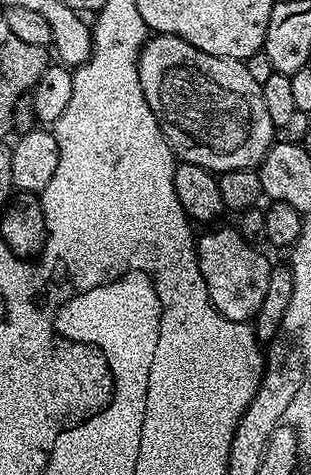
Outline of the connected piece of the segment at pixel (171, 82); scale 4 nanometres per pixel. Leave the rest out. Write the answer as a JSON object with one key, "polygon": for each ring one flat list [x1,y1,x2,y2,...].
{"polygon":[[162,33,160,35,150,36,148,40,146,40,145,46,141,49,141,58,139,59,139,83,143,87,143,95,155,115,159,127,163,131,163,135,169,140,170,147,173,148,174,154,176,154,181,161,199,163,199,167,211,169,218,175,226,173,227,171,235,171,236,169,257,169,262,159,267,155,267,151,273,145,275,140,275,134,273,134,275,133,275,127,271,123,271,115,267,115,267,107,263,104,261,85,255,83,255,79,251,79,251,75,247,72,244,61,236,61,230,57,207,55,207,51,199,51,195,47,191,47,191,43,187,43,183,39]]}

